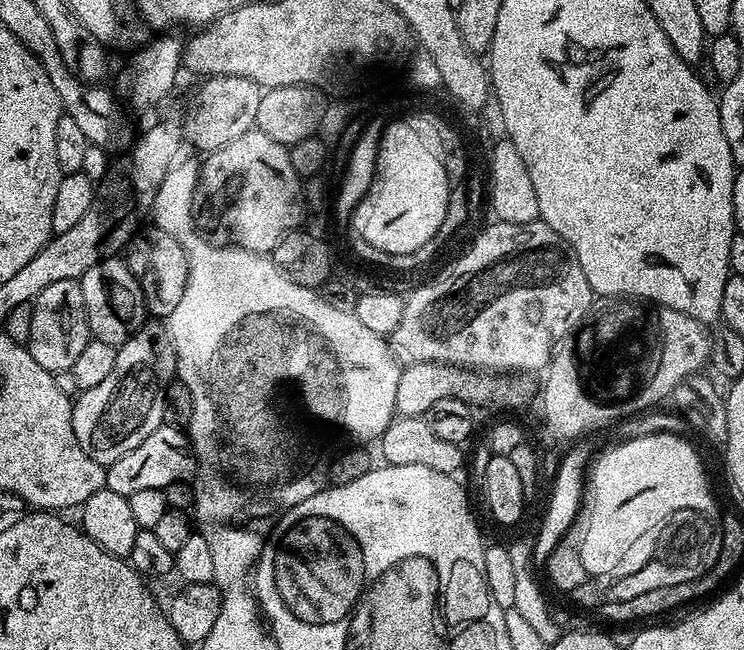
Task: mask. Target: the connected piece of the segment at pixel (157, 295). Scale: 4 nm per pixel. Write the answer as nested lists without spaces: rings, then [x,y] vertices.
[[[155,226],[137,231],[126,249],[126,263],[130,274],[138,282],[144,295],[147,315],[152,318],[166,318],[178,306],[188,281],[188,255],[175,236],[166,234]]]

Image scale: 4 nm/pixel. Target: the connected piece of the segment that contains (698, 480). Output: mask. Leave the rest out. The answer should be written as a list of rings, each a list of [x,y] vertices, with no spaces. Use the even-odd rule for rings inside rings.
[[[653,430],[647,434],[621,439],[621,444],[608,448],[600,457],[595,457],[590,471],[586,476],[586,511],[590,514],[590,527],[586,529],[586,539],[583,540],[582,561],[586,566],[589,577],[596,577],[604,572],[609,581],[615,582],[622,578],[624,572],[632,572],[632,568],[640,568],[644,560],[648,560],[648,552],[652,552],[652,540],[656,540],[656,532],[660,532],[660,524],[664,524],[664,516],[672,512],[672,508],[684,508],[684,504],[692,504],[692,508],[704,508],[704,512],[712,512],[712,507],[718,503],[717,497],[712,496],[712,488],[708,485],[708,476],[704,473],[704,464],[700,456],[680,436],[675,436],[672,430]]]

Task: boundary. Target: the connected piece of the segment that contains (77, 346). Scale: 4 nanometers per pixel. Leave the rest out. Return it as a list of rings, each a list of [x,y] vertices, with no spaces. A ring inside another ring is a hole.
[[[74,280],[54,282],[54,286],[46,286],[46,290],[36,295],[31,306],[30,338],[26,345],[28,353],[47,372],[71,372],[74,361],[78,359],[78,354],[82,354],[90,338],[88,315],[79,283]]]

